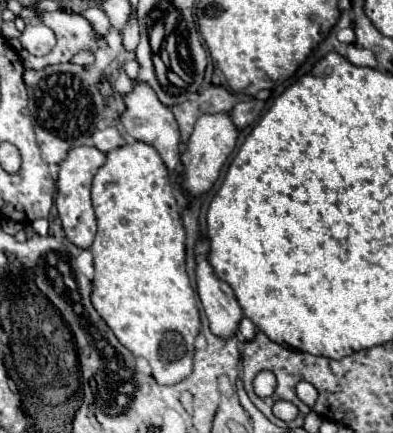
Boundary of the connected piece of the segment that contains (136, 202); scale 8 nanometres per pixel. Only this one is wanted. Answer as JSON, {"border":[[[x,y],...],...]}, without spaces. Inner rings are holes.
{"border":[[[128,143],[124,147],[118,147],[114,151],[110,151],[106,155],[106,163],[98,169],[96,177],[94,177],[94,183],[92,183],[92,205],[94,205],[94,211],[96,211],[96,219],[98,219],[98,233],[96,233],[96,239],[90,247],[92,255],[94,255],[94,291],[92,291],[92,305],[94,309],[100,313],[100,317],[106,321],[106,325],[114,331],[114,335],[118,337],[118,341],[128,347],[136,357],[144,357],[150,367],[152,367],[152,373],[154,373],[154,379],[160,383],[160,385],[172,385],[172,383],[180,383],[182,379],[186,379],[190,373],[192,373],[192,357],[194,357],[194,339],[196,335],[200,333],[200,311],[198,311],[198,305],[196,305],[196,293],[190,285],[190,279],[186,275],[185,257],[186,257],[186,233],[184,225],[182,225],[182,217],[180,217],[180,211],[178,211],[178,201],[174,197],[174,187],[170,183],[170,175],[168,175],[168,169],[166,165],[162,163],[158,151],[152,147],[152,145],[146,145],[146,143]]]}

